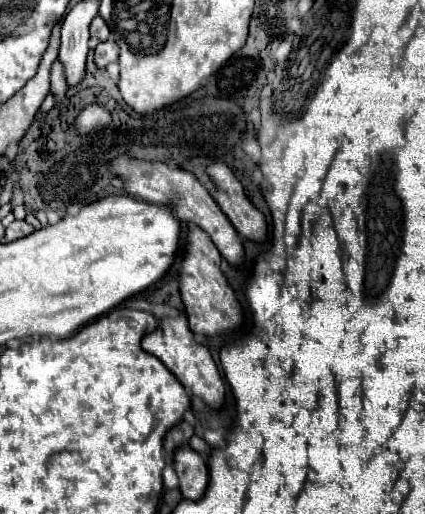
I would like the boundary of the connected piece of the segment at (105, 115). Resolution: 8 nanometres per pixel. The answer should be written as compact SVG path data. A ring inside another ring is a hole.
M94 103L94 105L88 105L88 107L80 113L80 117L76 119L74 127L76 127L76 133L88 135L88 133L92 133L92 131L96 131L96 129L100 129L100 127L106 127L110 121L112 121L112 119L110 119L110 113L108 113L102 105Z

